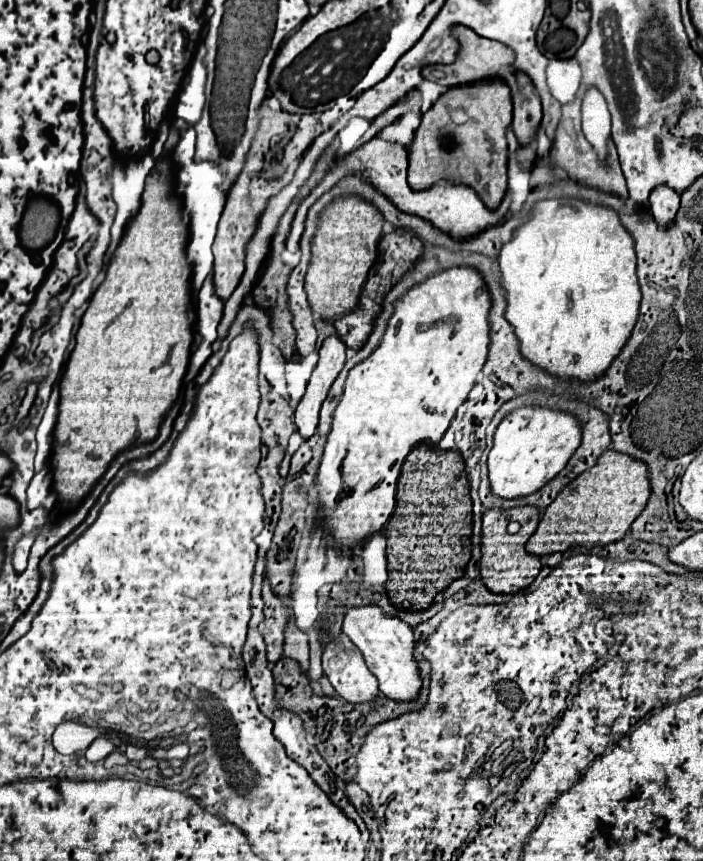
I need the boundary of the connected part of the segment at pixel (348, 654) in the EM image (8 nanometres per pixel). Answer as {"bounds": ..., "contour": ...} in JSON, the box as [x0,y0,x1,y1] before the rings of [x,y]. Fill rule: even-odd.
{"bounds":[322,634,380,704],"contour":[[[340,634],[336,640],[326,644],[322,666],[336,694],[346,702],[364,704],[380,696],[378,680],[366,668],[362,654],[346,634]]]}

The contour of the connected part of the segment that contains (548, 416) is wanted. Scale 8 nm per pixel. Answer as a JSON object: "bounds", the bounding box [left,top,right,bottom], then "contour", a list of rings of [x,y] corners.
{"bounds":[488,406,580,500],"contour":[[[538,406],[514,410],[500,422],[494,434],[494,446],[488,454],[488,480],[492,494],[504,500],[534,494],[566,466],[570,456],[580,446],[580,438],[580,422],[566,412]]]}

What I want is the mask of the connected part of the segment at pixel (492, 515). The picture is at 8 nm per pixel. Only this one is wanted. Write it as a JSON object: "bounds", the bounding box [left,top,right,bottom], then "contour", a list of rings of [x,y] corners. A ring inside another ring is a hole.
{"bounds":[480,506,542,594],"contour":[[[522,506],[522,508],[510,508],[510,510],[500,510],[492,508],[482,514],[482,558],[480,558],[480,576],[482,582],[488,586],[490,592],[494,594],[516,594],[524,588],[528,588],[534,578],[538,576],[542,564],[540,558],[530,556],[524,548],[528,538],[536,532],[538,526],[538,516],[540,512],[534,506]],[[510,522],[520,524],[518,534],[508,534],[506,526]]]}

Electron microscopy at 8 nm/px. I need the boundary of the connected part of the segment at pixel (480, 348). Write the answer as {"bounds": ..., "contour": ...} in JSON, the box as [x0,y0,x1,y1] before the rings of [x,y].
{"bounds":[316,268,490,550],"contour":[[[452,268],[434,274],[396,302],[380,346],[350,370],[316,474],[316,518],[330,546],[354,550],[384,528],[396,504],[396,480],[406,456],[420,444],[438,446],[458,406],[468,398],[468,392],[478,380],[490,344],[488,312],[490,294],[474,268]]]}

